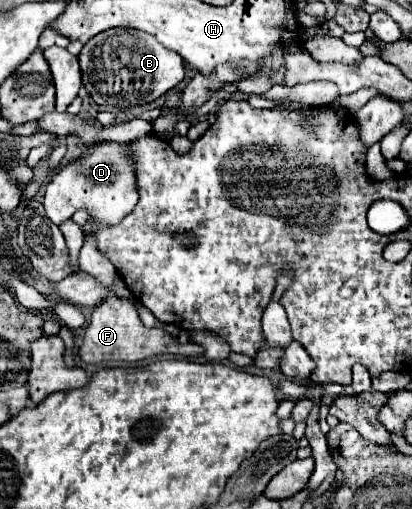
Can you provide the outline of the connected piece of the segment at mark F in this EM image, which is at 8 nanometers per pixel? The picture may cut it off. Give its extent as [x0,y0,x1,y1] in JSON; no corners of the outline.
[79,297,203,365]

